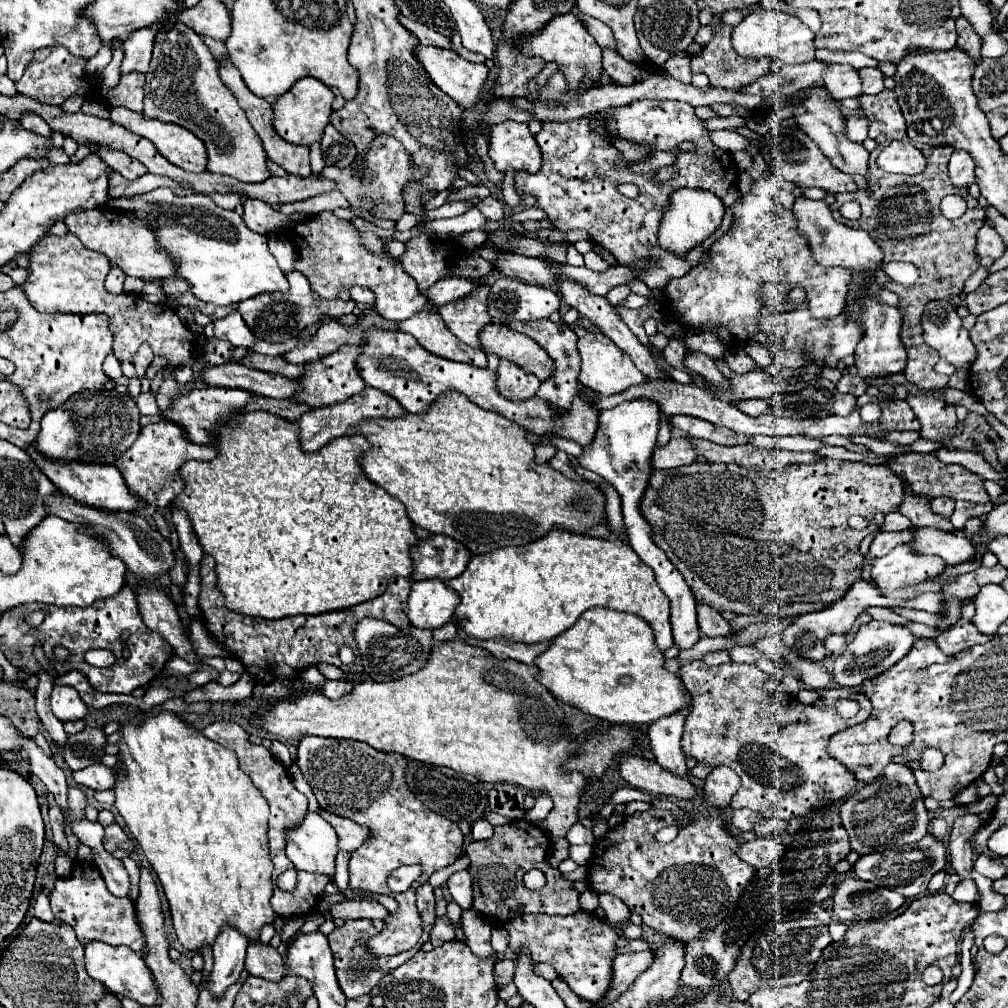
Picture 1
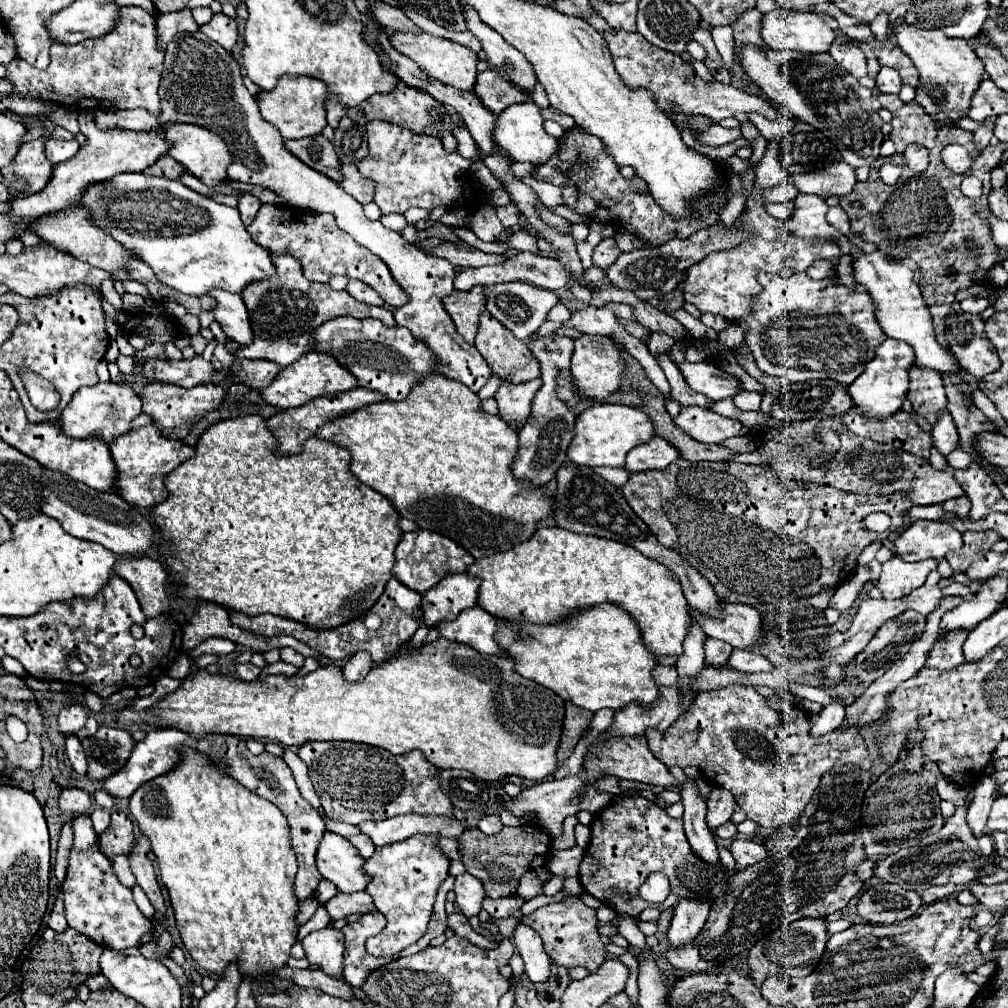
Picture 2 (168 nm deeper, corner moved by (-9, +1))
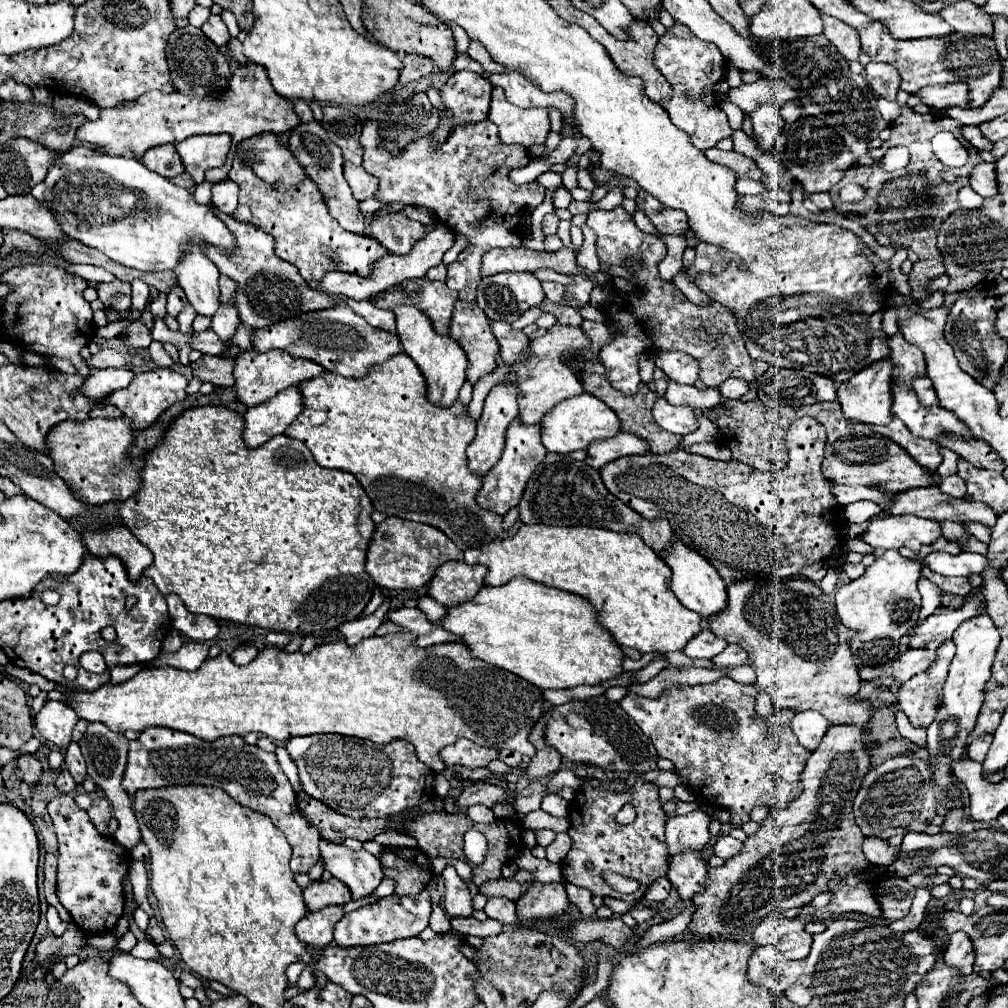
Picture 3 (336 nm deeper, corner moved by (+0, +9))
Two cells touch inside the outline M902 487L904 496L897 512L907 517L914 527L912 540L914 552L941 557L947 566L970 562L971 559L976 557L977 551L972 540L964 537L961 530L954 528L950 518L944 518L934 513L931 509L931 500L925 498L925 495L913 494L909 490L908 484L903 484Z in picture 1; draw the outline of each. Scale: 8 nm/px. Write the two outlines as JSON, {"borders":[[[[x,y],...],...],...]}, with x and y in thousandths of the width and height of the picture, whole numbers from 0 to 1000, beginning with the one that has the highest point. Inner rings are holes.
{"borders":[[[[896,480],[895,483],[897,485],[897,492],[890,508],[901,514],[907,526],[924,524],[939,527],[940,529],[949,528],[942,514],[937,514],[925,507],[924,496],[918,494],[918,491],[906,490],[902,486],[901,480]]],[[[914,524],[906,526],[906,547],[934,553],[939,562],[962,558],[968,553],[964,536],[956,533],[953,526],[947,529],[933,525]]]]}

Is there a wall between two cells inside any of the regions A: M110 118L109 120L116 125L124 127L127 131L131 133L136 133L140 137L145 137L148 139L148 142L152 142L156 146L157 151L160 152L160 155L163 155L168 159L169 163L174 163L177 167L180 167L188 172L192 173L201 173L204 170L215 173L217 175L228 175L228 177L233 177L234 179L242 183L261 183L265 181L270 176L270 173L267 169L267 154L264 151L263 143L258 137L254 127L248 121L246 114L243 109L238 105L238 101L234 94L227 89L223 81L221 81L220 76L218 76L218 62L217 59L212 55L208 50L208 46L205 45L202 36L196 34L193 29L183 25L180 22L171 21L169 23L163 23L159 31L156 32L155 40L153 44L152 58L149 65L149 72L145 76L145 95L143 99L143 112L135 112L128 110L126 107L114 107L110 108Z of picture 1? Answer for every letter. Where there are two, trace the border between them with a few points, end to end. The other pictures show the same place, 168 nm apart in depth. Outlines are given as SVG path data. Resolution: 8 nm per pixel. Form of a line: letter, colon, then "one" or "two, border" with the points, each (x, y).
A: two, border (143, 111), (146, 117), (179, 124), (190, 130), (206, 149), (207, 169)

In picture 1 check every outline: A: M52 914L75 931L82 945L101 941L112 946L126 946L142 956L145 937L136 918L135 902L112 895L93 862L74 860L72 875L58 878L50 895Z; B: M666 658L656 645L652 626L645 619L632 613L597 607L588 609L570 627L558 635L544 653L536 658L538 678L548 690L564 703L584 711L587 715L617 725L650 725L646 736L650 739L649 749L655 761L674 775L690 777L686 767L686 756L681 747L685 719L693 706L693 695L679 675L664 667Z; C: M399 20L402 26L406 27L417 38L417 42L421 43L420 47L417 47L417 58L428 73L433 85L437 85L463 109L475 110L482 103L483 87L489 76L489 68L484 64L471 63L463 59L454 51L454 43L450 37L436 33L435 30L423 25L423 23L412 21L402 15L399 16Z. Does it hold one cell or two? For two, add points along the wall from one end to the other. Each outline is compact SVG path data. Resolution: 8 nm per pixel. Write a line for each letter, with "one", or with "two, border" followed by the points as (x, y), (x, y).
A: one
B: two, border (690, 708), (686, 707), (678, 710), (674, 714), (669, 714), (649, 724)
C: two, border (421, 44), (440, 46), (453, 50)

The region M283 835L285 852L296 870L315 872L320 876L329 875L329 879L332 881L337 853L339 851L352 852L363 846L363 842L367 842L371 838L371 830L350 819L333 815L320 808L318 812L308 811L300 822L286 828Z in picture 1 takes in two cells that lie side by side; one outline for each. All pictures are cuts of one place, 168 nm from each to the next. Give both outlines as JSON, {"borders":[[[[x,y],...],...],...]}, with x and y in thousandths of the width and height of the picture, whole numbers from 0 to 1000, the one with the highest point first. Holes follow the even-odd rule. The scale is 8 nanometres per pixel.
{"borders":[[[[318,802],[315,807],[331,821],[335,831],[334,839],[336,844],[349,845],[354,843],[355,840],[360,839],[360,835],[364,835],[368,831],[368,823],[360,820],[358,817],[335,809],[330,809],[330,807],[321,805]]],[[[306,805],[298,815],[284,821],[281,828],[283,830],[283,845],[294,863],[313,865],[317,869],[326,868],[326,872],[330,873],[332,853],[336,842],[333,825],[325,814],[321,813],[315,806]]]]}

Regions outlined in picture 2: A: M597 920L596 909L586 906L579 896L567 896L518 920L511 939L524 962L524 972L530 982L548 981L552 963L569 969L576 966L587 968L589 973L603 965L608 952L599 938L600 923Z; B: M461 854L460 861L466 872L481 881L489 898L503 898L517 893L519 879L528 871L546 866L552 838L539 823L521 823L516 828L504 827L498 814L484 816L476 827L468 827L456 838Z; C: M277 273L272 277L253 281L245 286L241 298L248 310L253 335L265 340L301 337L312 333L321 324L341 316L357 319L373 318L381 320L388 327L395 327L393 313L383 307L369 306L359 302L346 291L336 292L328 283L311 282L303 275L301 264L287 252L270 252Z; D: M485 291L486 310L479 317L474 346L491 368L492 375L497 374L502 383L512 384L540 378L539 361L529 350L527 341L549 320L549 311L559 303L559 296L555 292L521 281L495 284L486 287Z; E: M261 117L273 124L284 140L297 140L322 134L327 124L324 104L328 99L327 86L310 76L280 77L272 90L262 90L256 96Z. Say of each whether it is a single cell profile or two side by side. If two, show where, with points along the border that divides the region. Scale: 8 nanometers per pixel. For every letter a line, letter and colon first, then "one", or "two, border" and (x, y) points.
A: two, border (518, 920), (528, 925), (539, 936), (543, 949), (552, 962)
B: two, border (503, 826), (494, 834), (483, 833), (476, 827)
C: one
D: two, border (486, 308), (515, 336), (526, 342)
E: one

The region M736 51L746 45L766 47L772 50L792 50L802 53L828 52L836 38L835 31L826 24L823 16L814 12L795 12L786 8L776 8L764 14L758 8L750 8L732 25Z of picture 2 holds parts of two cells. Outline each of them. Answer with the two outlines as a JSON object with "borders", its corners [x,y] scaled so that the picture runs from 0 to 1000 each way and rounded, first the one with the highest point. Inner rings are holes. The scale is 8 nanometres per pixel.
{"borders":[[[[744,8],[739,11],[735,18],[728,22],[726,30],[728,33],[730,51],[740,45],[757,47],[759,41],[755,36],[757,13],[752,8]]],[[[770,8],[756,19],[755,36],[760,47],[766,50],[786,50],[796,53],[821,52],[829,38],[828,31],[819,24],[816,16],[808,12],[789,12],[780,8]]]]}

